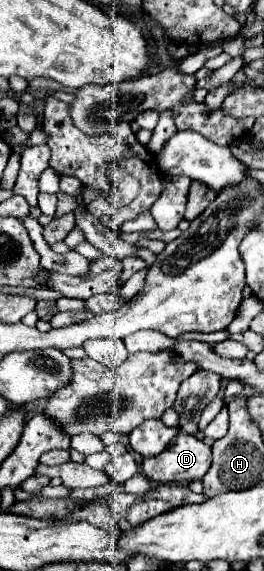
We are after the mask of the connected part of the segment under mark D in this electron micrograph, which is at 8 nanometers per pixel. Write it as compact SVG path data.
M176 434L164 452L142 460L143 474L154 482L182 482L200 480L212 462L210 446L190 434Z

